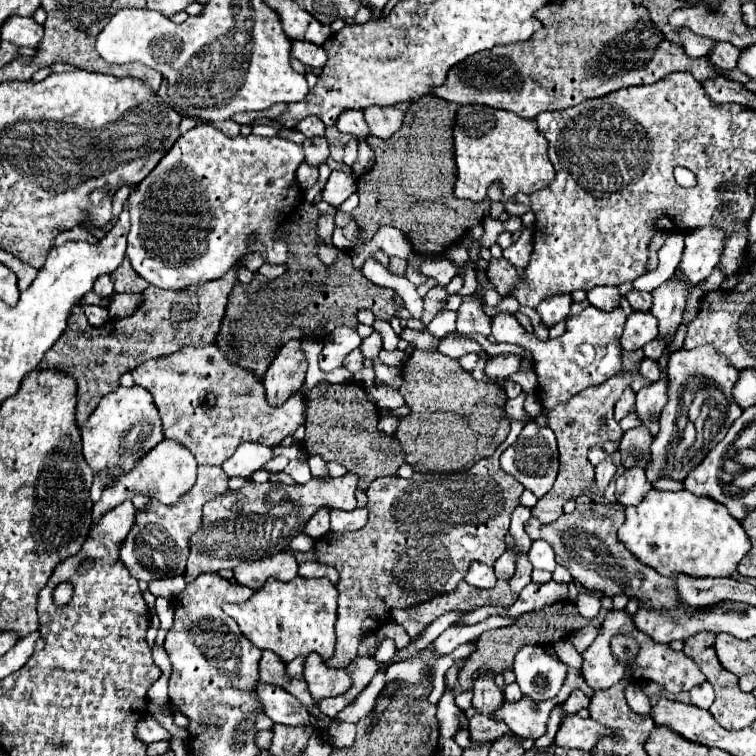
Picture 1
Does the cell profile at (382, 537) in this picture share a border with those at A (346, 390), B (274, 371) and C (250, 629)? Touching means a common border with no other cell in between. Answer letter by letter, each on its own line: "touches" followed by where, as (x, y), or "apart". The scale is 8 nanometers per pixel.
A: touches (379, 477)
B: apart
C: touches (335, 622)

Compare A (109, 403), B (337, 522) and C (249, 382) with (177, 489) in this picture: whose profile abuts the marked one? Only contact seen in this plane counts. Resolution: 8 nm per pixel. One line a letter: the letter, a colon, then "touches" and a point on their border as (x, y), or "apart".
A: touches (135, 462)
B: apart
C: touches (185, 447)

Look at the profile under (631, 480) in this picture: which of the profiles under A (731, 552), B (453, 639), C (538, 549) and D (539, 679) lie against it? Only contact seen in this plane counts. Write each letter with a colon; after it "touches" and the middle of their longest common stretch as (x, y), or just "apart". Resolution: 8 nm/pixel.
A: touches (640, 501)
B: apart
C: apart
D: apart

